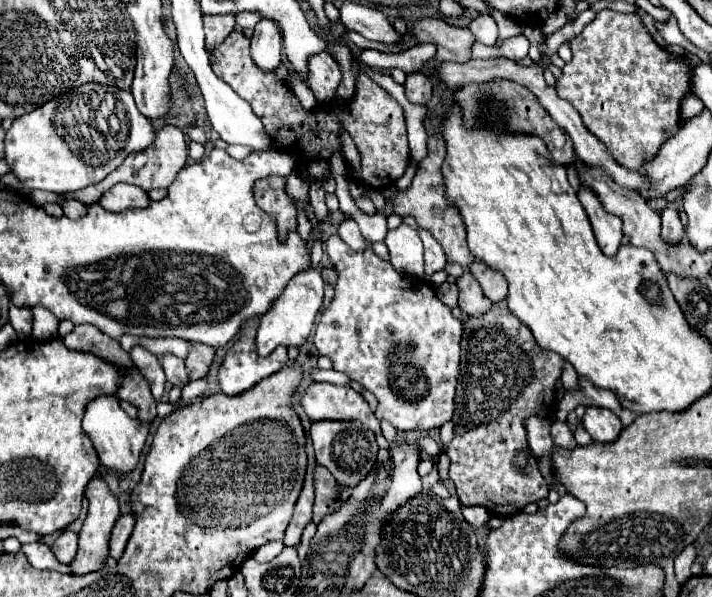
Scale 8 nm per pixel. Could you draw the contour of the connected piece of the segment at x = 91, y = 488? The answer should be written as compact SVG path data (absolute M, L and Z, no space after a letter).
M93 478L89 482L85 496L89 498L89 512L87 512L87 518L85 518L83 528L79 532L79 552L77 552L75 560L69 564L73 574L89 574L89 572L95 572L95 570L99 570L107 564L109 536L111 536L113 524L119 516L119 504L117 504L115 496L109 492L109 488L105 486L105 482L101 478Z

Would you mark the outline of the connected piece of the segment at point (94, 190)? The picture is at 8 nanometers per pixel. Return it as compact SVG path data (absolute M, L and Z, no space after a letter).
M165 124L161 126L157 132L155 132L155 140L145 148L145 150L139 150L139 152L131 152L123 164L113 170L103 182L99 184L93 184L93 186L87 186L83 190L77 192L77 198L85 204L91 204L95 202L103 192L105 192L105 186L113 186L113 184L119 184L119 182L127 182L127 184L135 184L143 190L153 190L153 188L169 188L169 184L175 180L177 172L185 166L187 162L187 142L185 142L185 136L183 136L183 130L179 130L177 126L173 124Z

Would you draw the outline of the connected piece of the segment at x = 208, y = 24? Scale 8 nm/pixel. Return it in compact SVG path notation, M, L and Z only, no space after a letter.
M223 14L223 16L203 16L205 24L205 50L211 58L211 52L223 44L223 40L229 36L229 32L235 28L233 14Z

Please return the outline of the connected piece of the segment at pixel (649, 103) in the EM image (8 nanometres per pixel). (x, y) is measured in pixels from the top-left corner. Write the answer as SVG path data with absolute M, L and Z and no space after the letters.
M599 10L595 20L591 24L587 24L583 28L583 32L579 36L575 36L575 40L571 40L571 52L573 52L573 58L563 66L563 76L557 80L557 94L565 100L569 100L581 114L585 126L607 146L607 150L611 152L611 156L625 168L635 168L635 170L641 170L645 162L653 160L655 154L659 152L661 144L673 136L677 130L679 130L679 116L681 116L681 100L687 98L691 94L691 82L693 82L693 68L689 66L689 60L685 56L679 56L679 54L673 54L673 52L667 52L665 48L661 48L659 44L655 44L655 40L651 38L651 34L645 30L645 26L641 24L639 16L637 14L623 14L623 12L613 12L613 10Z

